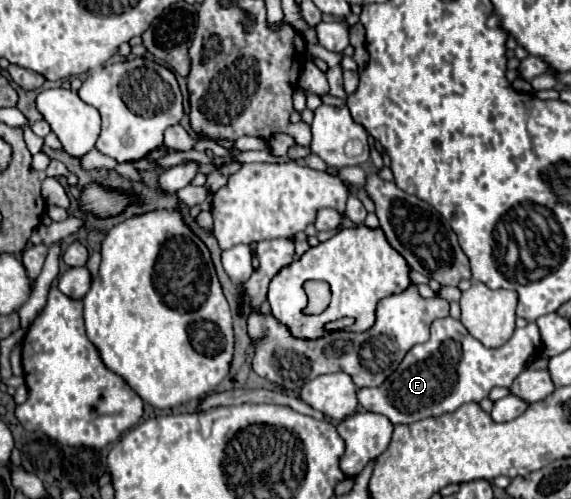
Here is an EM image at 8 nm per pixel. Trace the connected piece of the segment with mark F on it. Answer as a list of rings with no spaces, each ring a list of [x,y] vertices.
[[[450,316],[438,318],[430,326],[430,340],[410,348],[400,362],[400,370],[394,370],[384,384],[360,388],[358,402],[368,412],[384,414],[392,424],[412,424],[424,418],[436,418],[458,410],[466,402],[480,402],[494,386],[508,388],[540,346],[542,342],[534,322],[514,330],[504,346],[486,348],[468,334],[460,320]]]

